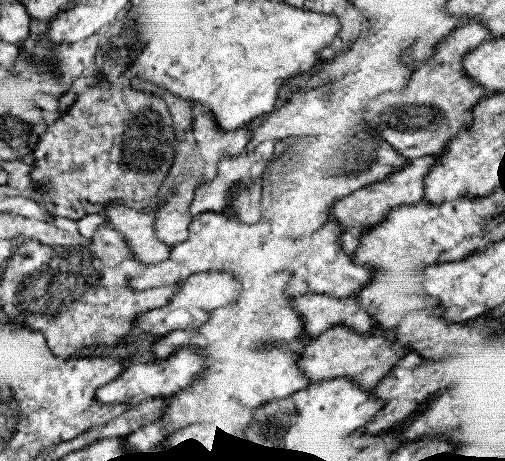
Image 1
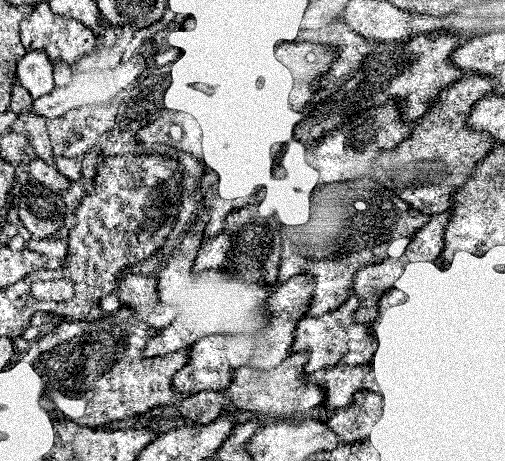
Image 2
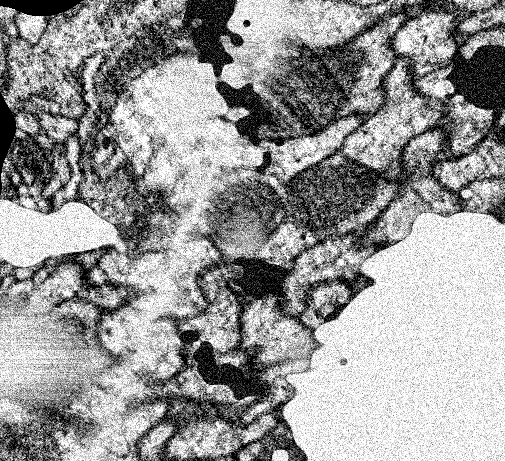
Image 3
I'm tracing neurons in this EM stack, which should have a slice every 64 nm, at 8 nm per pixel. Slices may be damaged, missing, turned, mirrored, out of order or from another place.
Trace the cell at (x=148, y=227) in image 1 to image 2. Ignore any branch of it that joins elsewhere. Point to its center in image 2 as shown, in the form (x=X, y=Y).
(x=141, y=292)

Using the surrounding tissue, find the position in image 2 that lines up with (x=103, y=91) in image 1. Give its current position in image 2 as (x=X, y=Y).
(x=128, y=150)

